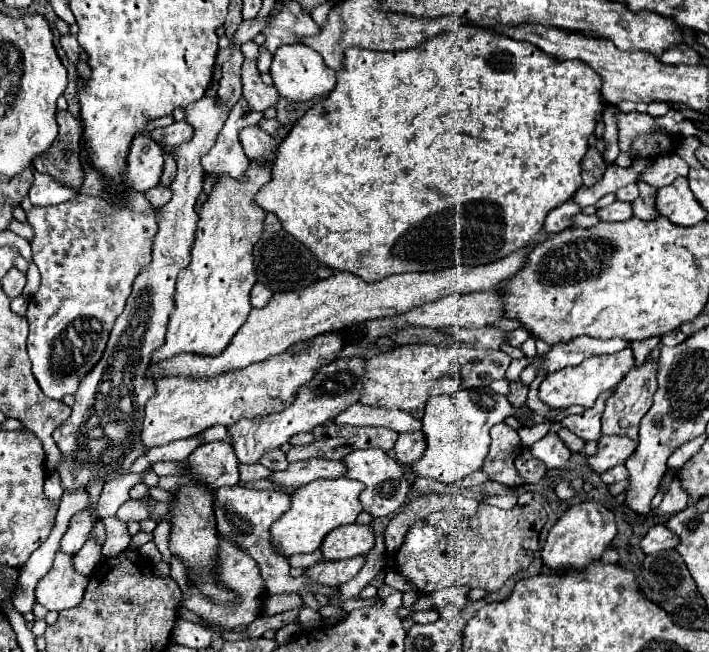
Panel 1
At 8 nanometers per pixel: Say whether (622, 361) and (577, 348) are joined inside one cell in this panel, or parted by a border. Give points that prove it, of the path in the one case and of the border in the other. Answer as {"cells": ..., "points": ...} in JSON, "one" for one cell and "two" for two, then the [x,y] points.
{"cells":"two","points":[[548,374],[565,369],[567,366],[579,365],[588,357],[612,355],[612,353],[618,353],[618,351],[626,349],[626,347],[631,347]]}

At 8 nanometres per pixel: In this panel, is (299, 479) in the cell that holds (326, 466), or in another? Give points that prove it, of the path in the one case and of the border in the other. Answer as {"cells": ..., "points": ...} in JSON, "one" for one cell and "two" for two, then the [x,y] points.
{"cells":"one","points":[[317,467]]}

